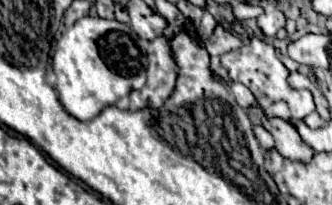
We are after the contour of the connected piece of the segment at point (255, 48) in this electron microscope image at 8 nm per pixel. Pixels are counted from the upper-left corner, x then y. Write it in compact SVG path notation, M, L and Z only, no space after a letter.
M250 38L246 44L242 44L238 50L226 52L220 56L220 64L222 68L228 72L228 78L234 82L242 82L244 86L250 88L250 92L256 96L258 104L262 108L268 108L268 104L272 100L286 100L292 112L294 120L302 120L304 116L308 116L310 112L314 112L314 98L310 94L310 90L294 90L288 84L288 68L282 64L282 60L276 54L276 48L264 40L258 38Z

